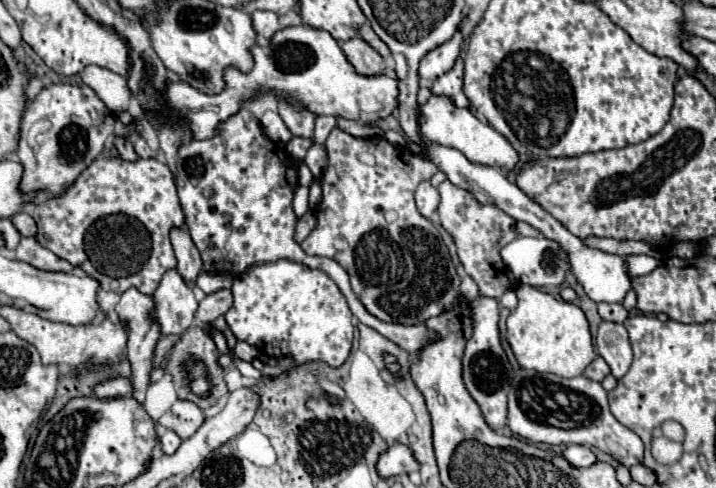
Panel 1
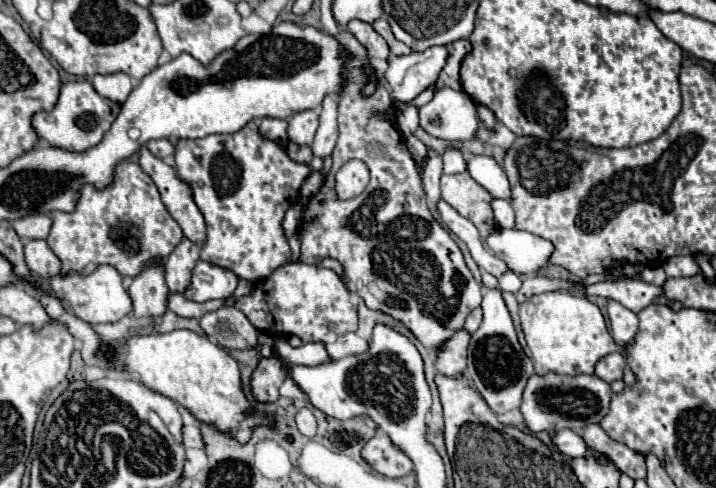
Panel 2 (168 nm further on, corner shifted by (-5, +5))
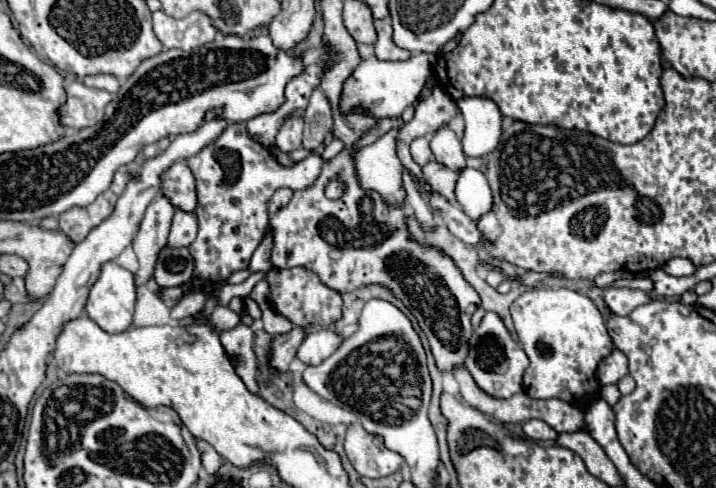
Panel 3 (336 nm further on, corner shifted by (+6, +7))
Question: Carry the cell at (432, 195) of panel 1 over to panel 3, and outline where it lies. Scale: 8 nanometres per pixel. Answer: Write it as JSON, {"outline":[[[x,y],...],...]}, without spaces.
{"outline":[[[416,138],[410,144],[410,152],[412,152],[412,158],[418,166],[426,166],[432,160],[432,150],[428,144],[428,138]]]}

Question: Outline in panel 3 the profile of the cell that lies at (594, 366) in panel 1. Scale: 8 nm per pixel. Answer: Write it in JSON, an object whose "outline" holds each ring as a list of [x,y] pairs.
{"outline":[[[612,350],[612,354],[606,356],[596,368],[596,378],[600,386],[616,384],[626,374],[628,374],[628,360],[620,350]]]}

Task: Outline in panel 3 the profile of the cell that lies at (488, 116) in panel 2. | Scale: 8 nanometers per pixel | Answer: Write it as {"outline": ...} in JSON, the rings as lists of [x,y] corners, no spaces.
{"outline":[[[460,98],[458,108],[464,116],[466,130],[462,138],[464,154],[484,156],[498,146],[500,140],[500,110],[488,98]]]}

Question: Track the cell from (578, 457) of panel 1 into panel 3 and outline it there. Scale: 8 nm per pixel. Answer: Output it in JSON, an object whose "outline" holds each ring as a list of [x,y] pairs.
{"outline":[[[528,420],[524,424],[524,434],[536,442],[556,442],[558,440],[558,432],[540,420]]]}

